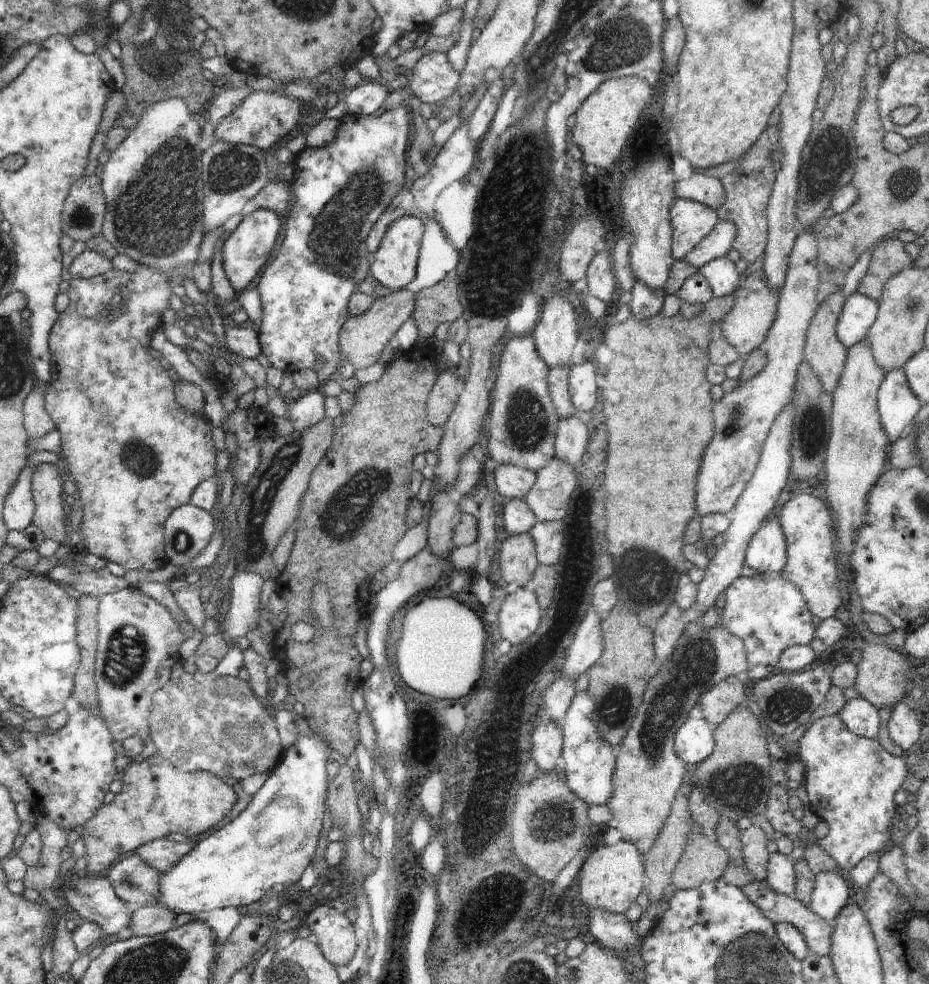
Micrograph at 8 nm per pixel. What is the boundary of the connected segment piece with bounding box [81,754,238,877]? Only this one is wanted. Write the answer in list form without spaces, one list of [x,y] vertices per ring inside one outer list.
[[[159,755],[149,757],[142,762],[132,762],[123,770],[122,791],[115,794],[115,800],[100,806],[90,820],[84,822],[84,841],[86,871],[93,877],[103,876],[117,861],[118,857],[128,852],[135,852],[154,840],[165,839],[168,834],[182,834],[186,838],[198,836],[214,828],[222,818],[228,817],[238,798],[235,790],[227,786],[219,777],[207,771],[180,772],[174,764],[162,759]]]

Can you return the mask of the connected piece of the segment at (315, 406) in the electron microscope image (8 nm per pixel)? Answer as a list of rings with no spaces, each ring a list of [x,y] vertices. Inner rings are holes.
[[[320,391],[306,394],[296,401],[288,401],[284,397],[282,399],[287,413],[290,414],[294,432],[302,432],[325,418],[325,397]]]

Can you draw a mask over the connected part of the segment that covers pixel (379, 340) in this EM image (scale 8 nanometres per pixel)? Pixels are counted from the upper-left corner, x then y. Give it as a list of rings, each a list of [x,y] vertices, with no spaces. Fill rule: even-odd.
[[[392,290],[386,296],[376,298],[363,314],[349,317],[342,330],[340,330],[339,344],[340,353],[347,363],[352,364],[355,369],[367,368],[375,363],[385,351],[386,345],[394,342],[396,332],[413,317],[416,306],[414,292],[410,290]]]

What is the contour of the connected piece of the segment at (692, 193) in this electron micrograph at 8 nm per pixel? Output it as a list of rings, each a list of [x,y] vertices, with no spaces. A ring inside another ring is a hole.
[[[694,172],[688,180],[676,182],[674,190],[676,198],[698,202],[712,210],[718,210],[726,202],[722,182],[698,172]]]

